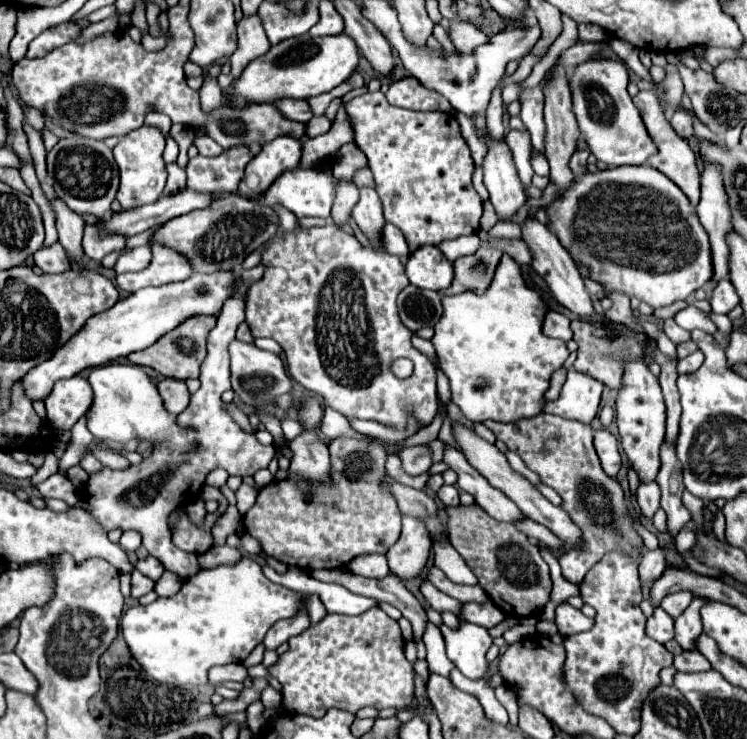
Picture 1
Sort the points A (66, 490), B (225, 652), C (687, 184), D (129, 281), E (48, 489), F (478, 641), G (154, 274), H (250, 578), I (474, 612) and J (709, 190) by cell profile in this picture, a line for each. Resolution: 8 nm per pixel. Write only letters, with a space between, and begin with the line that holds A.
A E
B H
C
D G
F
I
J

